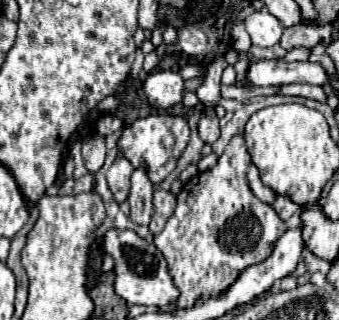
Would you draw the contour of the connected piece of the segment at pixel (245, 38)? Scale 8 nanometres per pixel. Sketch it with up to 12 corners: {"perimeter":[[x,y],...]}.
{"perimeter":[[244,24],[232,28],[232,42],[238,52],[248,52],[250,36]]}

